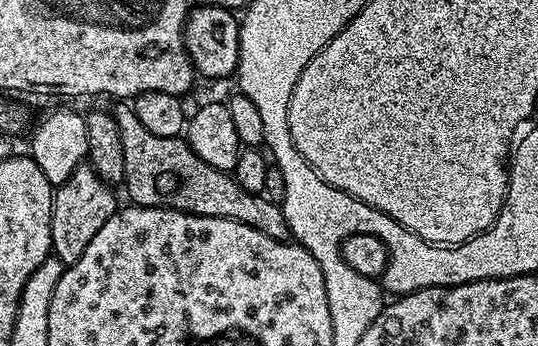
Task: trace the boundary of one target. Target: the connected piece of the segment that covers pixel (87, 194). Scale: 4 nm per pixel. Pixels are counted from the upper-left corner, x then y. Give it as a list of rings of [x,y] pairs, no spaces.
[[[87,163],[81,164],[71,175],[71,179],[67,179],[67,183],[56,186],[51,207],[51,253],[52,256],[60,259],[62,266],[68,267],[75,264],[79,255],[83,255],[83,251],[87,251],[87,243],[91,243],[91,239],[95,239],[99,227],[103,227],[103,223],[107,223],[107,219],[111,219],[111,215],[117,212],[119,202],[113,193],[116,192],[107,182],[99,179],[99,175],[95,175],[95,171]]]

